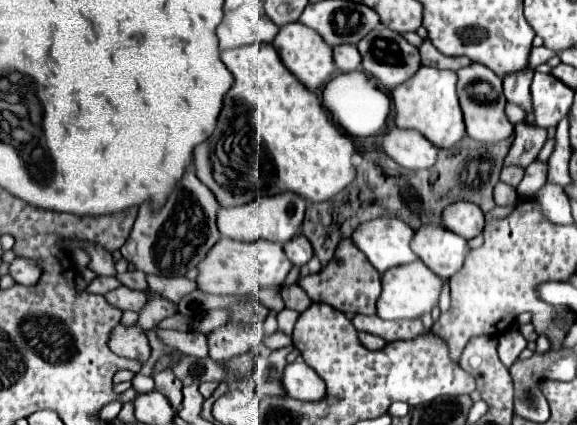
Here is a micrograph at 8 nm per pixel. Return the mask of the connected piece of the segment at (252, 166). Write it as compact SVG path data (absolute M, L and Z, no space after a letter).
M249 44L249 46L245 46L245 48L229 48L229 50L223 50L223 52L221 52L221 60L223 60L223 64L233 72L235 84L233 84L233 88L231 88L231 90L227 92L227 96L225 96L223 112L221 112L221 116L219 116L217 130L211 134L209 140L205 140L203 144L197 146L197 150L195 150L195 160L193 160L193 162L195 162L195 170L197 170L197 178L215 194L215 198L217 198L217 202L219 202L221 206L241 206L241 204L247 204L247 202L255 200L257 196L273 196L273 194L279 194L279 192L285 192L285 190L291 190L291 192L303 196L303 198L309 200L309 202L323 202L323 200L333 198L333 196L339 194L347 184L353 182L353 178L355 178L355 168L353 168L353 164L351 164L351 156L353 156L355 148L353 148L351 138L349 138L345 132L341 132L341 130L331 122L331 118L327 116L327 112L325 112L325 108L321 106L319 98L315 96L315 92L307 90L307 88L285 68L285 64L281 62L281 58L279 58L277 50L273 48L273 44Z

